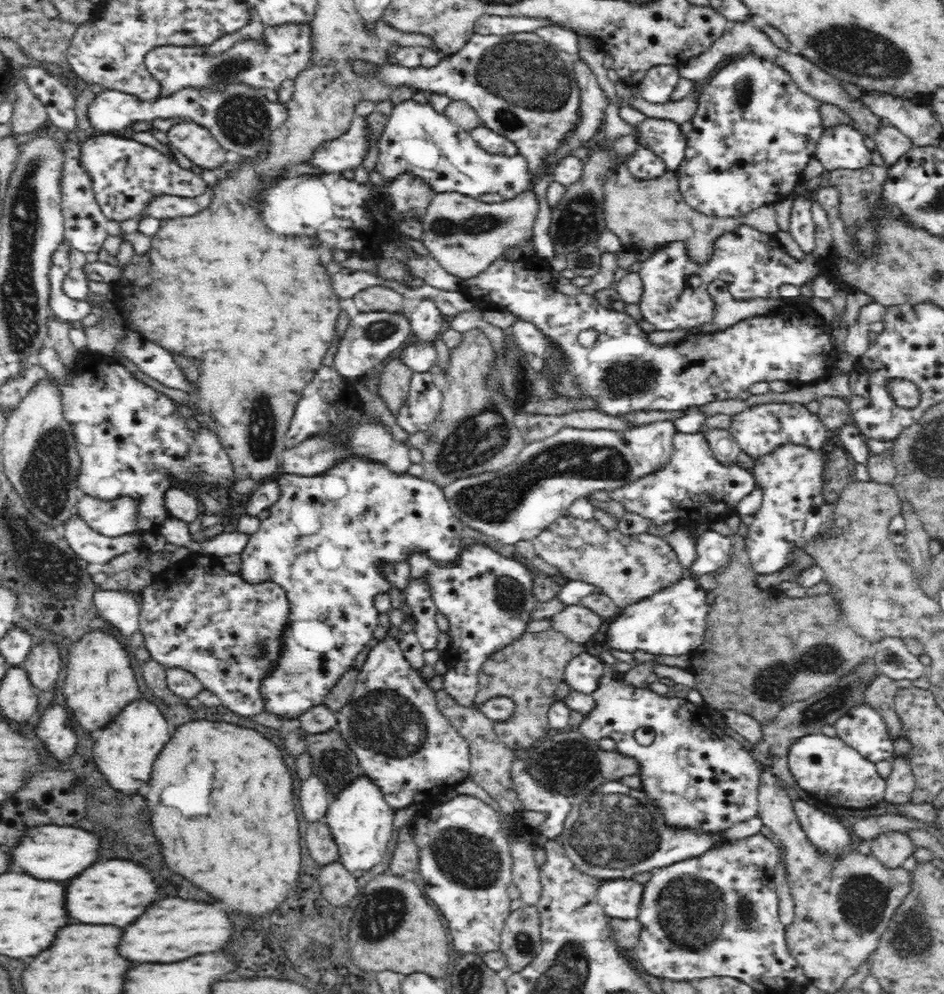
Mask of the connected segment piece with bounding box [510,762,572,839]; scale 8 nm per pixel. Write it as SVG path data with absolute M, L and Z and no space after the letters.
M516 762L510 771L513 789L523 803L524 811L546 813L538 830L547 838L556 839L563 831L565 818L572 808L569 796L542 785L530 776L528 767L521 762Z

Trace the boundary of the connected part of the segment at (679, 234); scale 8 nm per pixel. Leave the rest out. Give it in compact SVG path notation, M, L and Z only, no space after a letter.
M617 161L614 162L611 173L606 179L604 200L606 225L610 227L612 233L620 237L626 248L634 246L653 251L667 242L680 239L686 243L686 251L691 262L697 266L704 266L712 260L714 239L739 224L773 235L779 231L773 205L760 206L752 213L739 218L708 218L693 212L678 195L678 179L674 171L666 171L650 181L638 181L627 171L623 161Z

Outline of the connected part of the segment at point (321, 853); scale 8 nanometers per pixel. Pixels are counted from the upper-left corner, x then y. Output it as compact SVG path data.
M326 820L308 824L304 840L308 842L308 850L314 862L324 866L339 860L338 843Z

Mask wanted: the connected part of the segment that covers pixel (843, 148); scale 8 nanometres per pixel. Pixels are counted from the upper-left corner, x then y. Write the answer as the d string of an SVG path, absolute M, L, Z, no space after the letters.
M850 126L823 132L815 157L826 170L858 170L872 166L872 151L864 145L863 134Z

